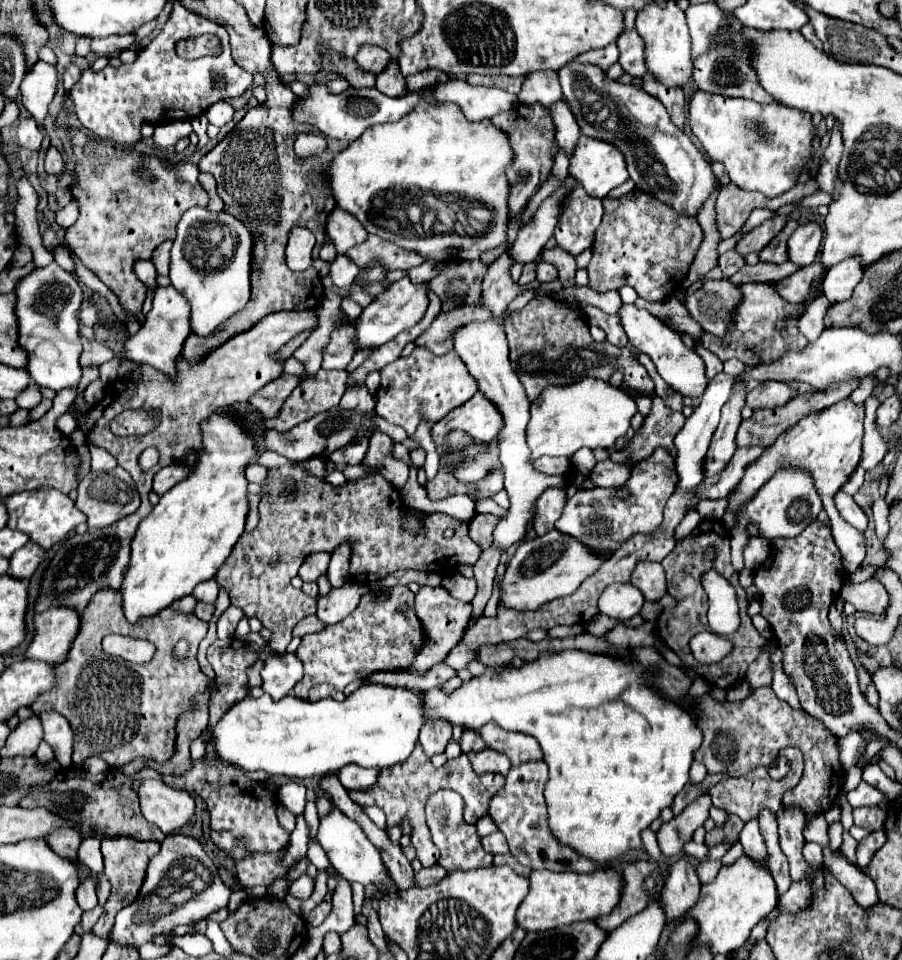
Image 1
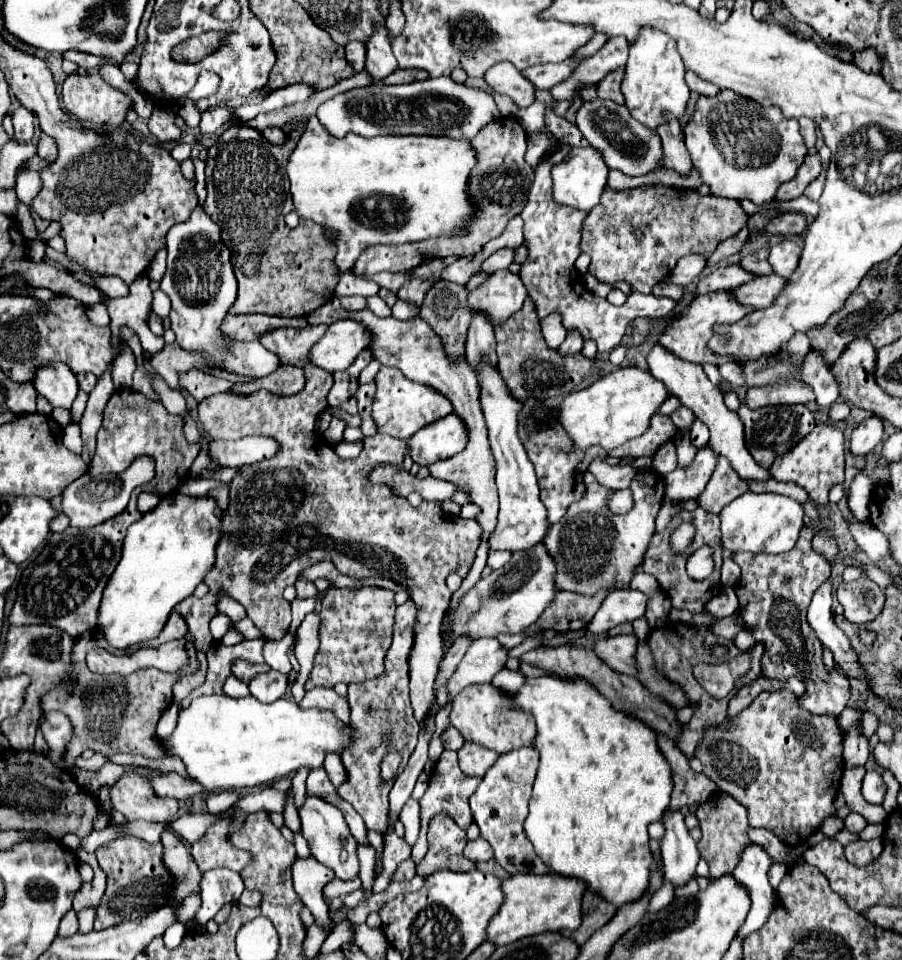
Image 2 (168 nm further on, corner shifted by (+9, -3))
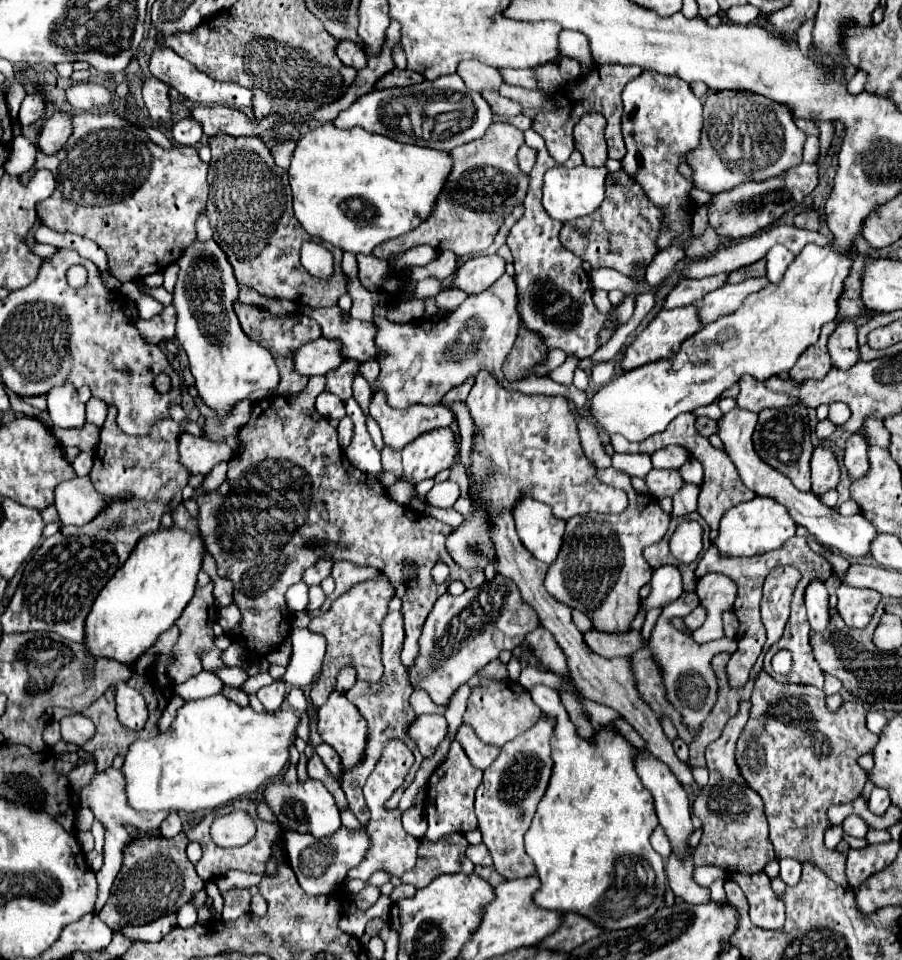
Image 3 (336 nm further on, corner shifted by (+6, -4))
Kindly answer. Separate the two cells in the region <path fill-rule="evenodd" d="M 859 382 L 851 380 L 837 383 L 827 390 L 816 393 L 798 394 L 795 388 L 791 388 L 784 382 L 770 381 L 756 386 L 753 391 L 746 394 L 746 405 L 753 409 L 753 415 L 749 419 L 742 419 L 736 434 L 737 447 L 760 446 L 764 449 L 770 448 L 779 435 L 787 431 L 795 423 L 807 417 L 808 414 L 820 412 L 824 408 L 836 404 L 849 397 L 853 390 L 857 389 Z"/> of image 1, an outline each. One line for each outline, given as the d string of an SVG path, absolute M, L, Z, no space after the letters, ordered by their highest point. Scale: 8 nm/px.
M851 380L848 382L837 383L827 390L816 392L816 393L805 393L798 394L795 398L787 402L783 406L778 406L778 408L762 408L753 411L753 415L749 419L742 419L741 425L736 434L737 447L753 447L760 446L764 449L770 448L779 435L787 431L791 426L795 426L795 423L802 420L802 418L807 417L808 414L820 412L824 408L836 404L841 400L849 397L849 394L853 390L857 389L859 382L856 380Z
M764 382L746 394L746 405L753 410L778 408L790 402L797 395L797 390L784 382Z

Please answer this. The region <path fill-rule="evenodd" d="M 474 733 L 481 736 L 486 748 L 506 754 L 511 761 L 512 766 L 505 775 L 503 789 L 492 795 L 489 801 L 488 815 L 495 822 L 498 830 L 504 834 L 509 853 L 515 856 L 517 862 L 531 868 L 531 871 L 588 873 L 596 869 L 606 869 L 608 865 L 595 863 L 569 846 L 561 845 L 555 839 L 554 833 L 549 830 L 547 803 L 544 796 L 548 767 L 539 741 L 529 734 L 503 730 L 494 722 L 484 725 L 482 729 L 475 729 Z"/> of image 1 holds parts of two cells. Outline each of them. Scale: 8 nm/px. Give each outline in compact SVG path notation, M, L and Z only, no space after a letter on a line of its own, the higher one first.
M494 722L484 725L482 729L475 729L474 733L481 736L486 748L506 754L513 766L520 766L523 762L544 761L539 741L529 734L503 730Z
M545 761L523 762L520 766L511 766L505 775L503 789L492 795L489 801L488 815L492 818L498 830L504 834L509 846L509 853L515 856L517 862L522 866L531 868L531 871L549 870L553 872L578 872L588 873L596 869L606 869L608 865L595 863L589 858L575 852L569 846L561 845L549 830L547 803L544 796L544 789L548 779L548 767Z

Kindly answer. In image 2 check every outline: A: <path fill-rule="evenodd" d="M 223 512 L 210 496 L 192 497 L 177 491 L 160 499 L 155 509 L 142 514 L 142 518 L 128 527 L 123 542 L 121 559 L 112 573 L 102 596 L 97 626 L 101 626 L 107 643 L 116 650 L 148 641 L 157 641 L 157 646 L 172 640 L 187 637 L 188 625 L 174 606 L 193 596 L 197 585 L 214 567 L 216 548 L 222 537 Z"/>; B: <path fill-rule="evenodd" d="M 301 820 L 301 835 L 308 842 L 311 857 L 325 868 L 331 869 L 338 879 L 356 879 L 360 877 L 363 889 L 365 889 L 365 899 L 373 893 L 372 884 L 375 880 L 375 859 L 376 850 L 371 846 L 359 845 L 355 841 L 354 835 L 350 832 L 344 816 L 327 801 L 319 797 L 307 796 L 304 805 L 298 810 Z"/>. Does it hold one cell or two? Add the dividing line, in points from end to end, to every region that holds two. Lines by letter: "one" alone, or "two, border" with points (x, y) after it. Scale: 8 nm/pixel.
A: two, border (173, 609), (166, 618), (161, 631), (156, 636), (156, 640)
B: two, border (358, 844), (356, 854), (359, 875)

